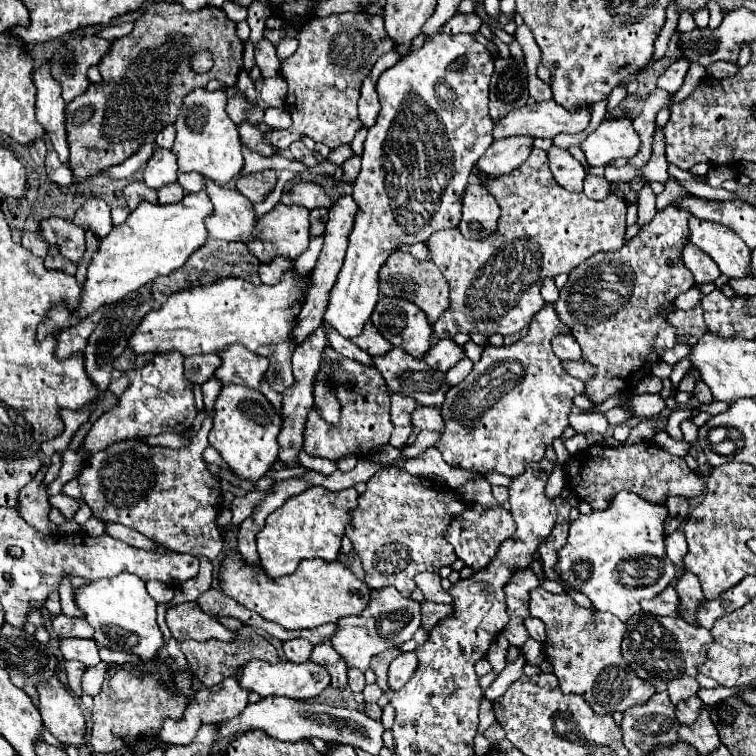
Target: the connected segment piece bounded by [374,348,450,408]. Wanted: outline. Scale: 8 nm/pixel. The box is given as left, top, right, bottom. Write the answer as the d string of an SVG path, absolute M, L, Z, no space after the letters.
M392 348L390 354L374 358L374 366L380 370L380 374L386 378L386 386L390 392L400 392L410 398L414 398L422 406L436 406L440 408L446 392L450 390L450 384L446 382L446 372L432 370L422 358L414 358L406 354L402 348Z

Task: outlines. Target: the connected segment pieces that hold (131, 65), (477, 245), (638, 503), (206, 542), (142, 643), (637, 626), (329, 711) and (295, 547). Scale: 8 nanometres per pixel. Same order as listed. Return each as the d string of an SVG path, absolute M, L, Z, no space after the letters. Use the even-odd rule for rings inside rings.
M156 2L150 4L150 20L138 20L134 30L112 42L110 52L100 60L98 68L102 74L100 84L90 84L84 94L74 98L66 106L66 128L70 132L70 162L74 162L74 178L82 182L88 176L102 172L108 166L122 164L126 158L136 154L142 144L154 142L156 134L168 124L176 122L178 112L182 108L182 100L194 88L204 86L204 80L218 80L226 88L236 84L236 76L242 72L242 50L244 42L236 34L236 22L228 20L222 8L206 6L202 10L190 12L178 2ZM210 52L214 56L214 68L206 74L198 74L192 70L190 60L192 54Z
M534 148L524 164L520 164L510 174L494 180L486 180L486 190L496 196L502 208L498 234L480 242L464 240L458 228L432 234L426 242L434 264L440 268L442 276L450 286L450 306L436 320L434 334L438 340L452 338L458 332L478 332L484 336L492 334L514 334L530 324L530 318L544 306L540 288L546 278L554 278L562 272L572 272L578 264L596 252L612 252L624 246L624 222L628 202L622 196L608 194L604 200L590 200L582 192L564 190L552 176L548 166L548 154Z
M620 492L608 510L592 512L590 516L582 514L570 524L568 540L558 552L554 570L566 584L586 594L596 610L610 612L626 622L640 612L642 598L654 598L654 594L660 594L676 578L674 564L664 550L666 520L668 508L664 504L650 504L638 494Z
M208 414L197 435L180 450L150 446L142 440L126 440L90 456L78 476L84 502L92 508L94 516L106 522L126 524L168 550L192 556L204 554L214 560L222 550L222 534L216 526L222 490L220 480L208 472L202 460L212 426Z
M134 574L102 578L78 588L76 604L94 628L94 640L98 646L136 654L142 662L154 660L158 650L164 646L164 634L156 622L156 600L148 594L146 584Z
M638 614L626 622L626 634L622 642L622 656L632 670L646 682L654 684L656 692L668 692L674 704L696 696L702 688L696 682L698 666L706 662L706 650L712 644L712 636L706 628L694 628L680 618Z
M262 698L256 704L248 704L244 712L232 720L226 720L220 724L220 738L230 736L234 732L246 732L252 728L266 730L272 738L278 740L304 740L304 738L320 738L324 742L338 742L338 744L348 744L360 750L366 750L370 754L378 754L382 748L382 734L384 726L382 722L370 720L364 712L360 710L350 710L350 708L334 708L328 704L318 704L318 702L298 702L290 698Z
M312 486L302 494L288 498L284 506L266 518L266 526L256 534L260 566L266 576L278 578L290 574L304 558L336 560L346 522L350 522L348 510L356 506L356 498L358 492L354 488L332 492L322 486Z

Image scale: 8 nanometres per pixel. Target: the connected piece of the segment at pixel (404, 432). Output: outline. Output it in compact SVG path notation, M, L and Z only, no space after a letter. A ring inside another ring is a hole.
M408 426L408 428L396 428L394 430L394 434L392 434L392 438L390 438L390 444L394 446L394 448L402 448L404 444L406 444L406 440L408 440L408 436L412 434L412 426Z

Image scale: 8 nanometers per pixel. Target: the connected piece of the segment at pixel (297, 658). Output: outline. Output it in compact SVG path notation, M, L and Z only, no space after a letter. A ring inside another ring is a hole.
M298 638L298 640L286 640L282 642L282 650L286 654L286 658L294 664L304 664L310 662L310 654L312 654L312 644Z

